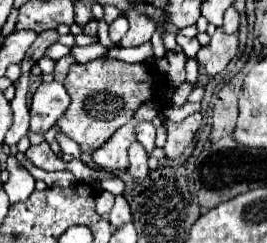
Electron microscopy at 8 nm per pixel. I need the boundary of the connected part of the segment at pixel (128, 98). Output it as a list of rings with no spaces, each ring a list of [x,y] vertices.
[[[109,57],[95,59],[85,65],[73,63],[65,81],[65,89],[71,97],[71,105],[57,121],[57,125],[75,143],[91,149],[105,145],[119,127],[129,123],[141,103],[167,101],[165,85],[161,83],[155,67],[149,69],[147,63],[125,63]]]

